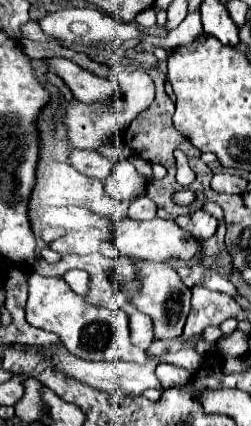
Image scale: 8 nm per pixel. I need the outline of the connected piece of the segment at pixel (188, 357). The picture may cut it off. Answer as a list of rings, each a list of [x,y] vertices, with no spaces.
[[[185,349],[175,353],[165,353],[158,358],[158,364],[160,364],[160,362],[178,364],[178,366],[190,370],[191,375],[194,375],[196,368],[200,368],[200,364],[202,364],[202,356],[193,349]]]

